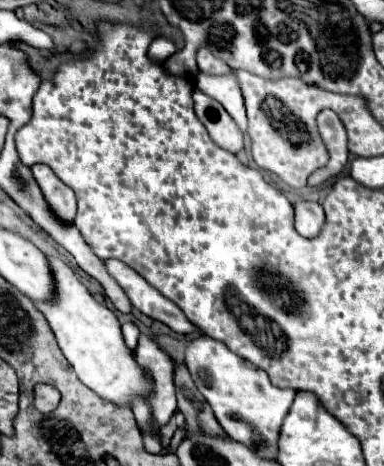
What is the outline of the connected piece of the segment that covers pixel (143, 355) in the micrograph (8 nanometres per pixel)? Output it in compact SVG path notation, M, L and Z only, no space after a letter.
M139 335L135 357L139 363L145 365L145 369L149 369L149 373L155 379L155 397L151 399L151 411L157 423L165 425L177 409L175 361L147 335Z

